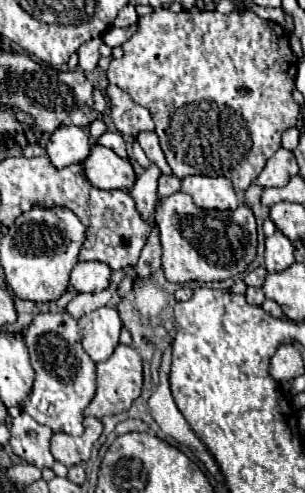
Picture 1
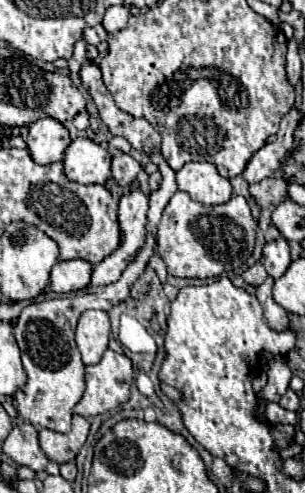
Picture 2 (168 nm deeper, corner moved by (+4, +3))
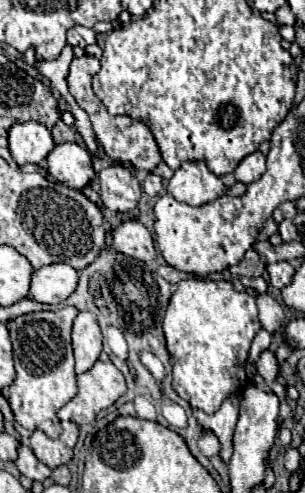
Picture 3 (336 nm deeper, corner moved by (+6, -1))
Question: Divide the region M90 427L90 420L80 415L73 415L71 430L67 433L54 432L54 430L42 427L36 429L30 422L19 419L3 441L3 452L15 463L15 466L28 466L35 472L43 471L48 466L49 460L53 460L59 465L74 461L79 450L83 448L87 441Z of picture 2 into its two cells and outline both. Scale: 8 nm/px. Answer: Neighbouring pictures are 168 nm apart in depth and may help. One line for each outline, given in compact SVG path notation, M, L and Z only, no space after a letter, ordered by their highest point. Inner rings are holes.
M73 415L71 430L67 433L54 432L41 427L39 429L40 448L49 460L59 465L74 461L87 441L90 427L90 420L80 415Z
M18 420L3 441L3 452L15 466L28 466L35 472L45 470L49 458L39 444L39 429L30 422Z

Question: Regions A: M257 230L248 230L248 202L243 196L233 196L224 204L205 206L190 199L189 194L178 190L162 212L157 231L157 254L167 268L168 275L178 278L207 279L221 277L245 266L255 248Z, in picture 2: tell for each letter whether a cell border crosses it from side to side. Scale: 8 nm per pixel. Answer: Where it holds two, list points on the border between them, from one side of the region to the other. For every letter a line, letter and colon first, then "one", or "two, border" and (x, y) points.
A: one

